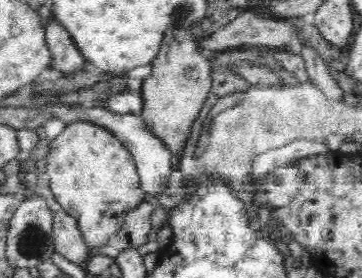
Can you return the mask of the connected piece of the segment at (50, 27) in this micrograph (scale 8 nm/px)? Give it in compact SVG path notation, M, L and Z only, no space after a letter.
M54 16L50 17L45 29L47 45L53 55L53 67L65 76L81 71L88 61L77 51L69 32Z

